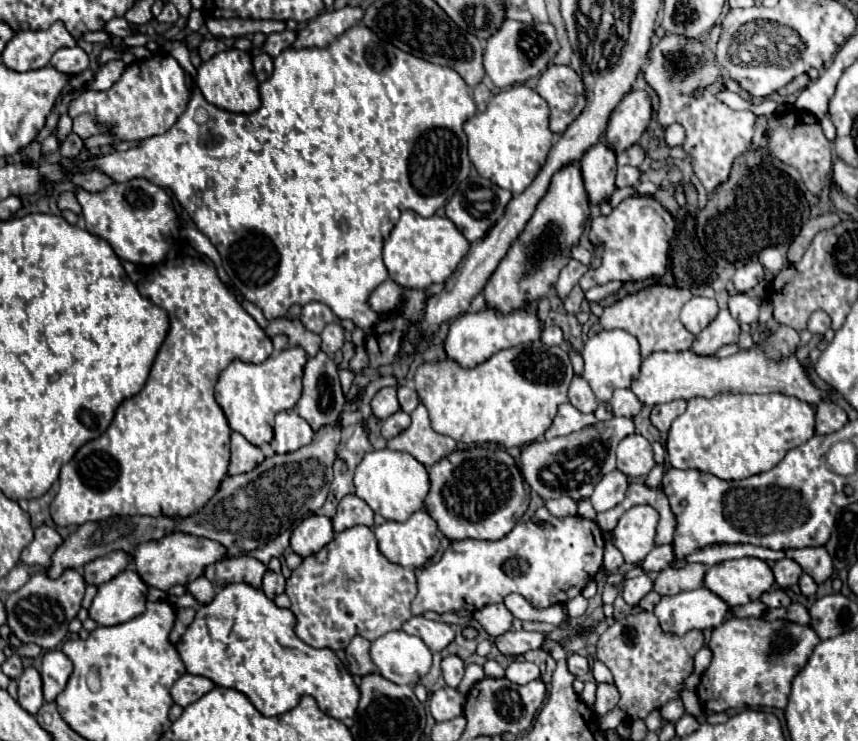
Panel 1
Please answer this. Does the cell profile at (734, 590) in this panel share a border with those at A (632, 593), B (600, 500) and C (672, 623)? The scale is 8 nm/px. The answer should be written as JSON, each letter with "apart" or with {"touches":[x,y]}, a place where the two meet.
{"A":"apart","B":"apart","C":{"touches":[718,595]}}

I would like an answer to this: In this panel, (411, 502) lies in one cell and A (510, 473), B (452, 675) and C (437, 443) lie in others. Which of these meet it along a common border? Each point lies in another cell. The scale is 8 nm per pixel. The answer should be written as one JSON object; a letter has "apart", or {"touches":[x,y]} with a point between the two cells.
{"A":{"touches":[429,487]},"B":"apart","C":{"touches":[409,454]}}

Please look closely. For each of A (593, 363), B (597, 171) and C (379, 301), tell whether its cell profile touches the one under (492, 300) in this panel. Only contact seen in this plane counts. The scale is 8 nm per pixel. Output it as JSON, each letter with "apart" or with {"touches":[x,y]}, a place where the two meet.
{"A":"apart","B":{"touches":[583,183]},"C":"apart"}

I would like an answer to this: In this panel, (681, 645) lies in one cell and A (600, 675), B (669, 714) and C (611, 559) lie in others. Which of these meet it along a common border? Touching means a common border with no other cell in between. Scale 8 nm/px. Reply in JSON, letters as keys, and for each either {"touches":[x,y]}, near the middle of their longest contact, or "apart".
{"A":{"touches":[606,667]},"B":{"touches":[668,701]},"C":"apart"}

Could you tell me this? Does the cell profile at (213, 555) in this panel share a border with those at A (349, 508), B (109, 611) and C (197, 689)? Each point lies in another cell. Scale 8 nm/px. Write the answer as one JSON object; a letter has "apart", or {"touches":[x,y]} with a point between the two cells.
{"A":"apart","B":{"touches":[139,575]},"C":"apart"}

